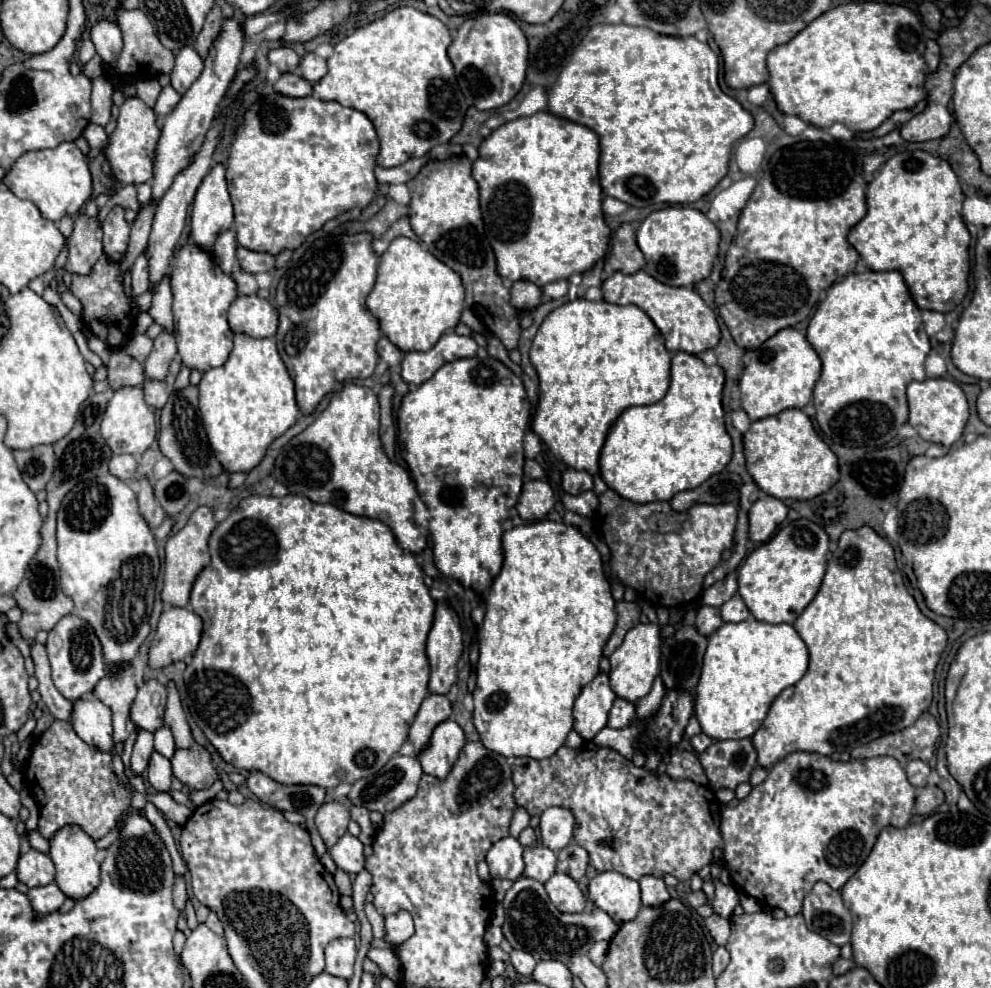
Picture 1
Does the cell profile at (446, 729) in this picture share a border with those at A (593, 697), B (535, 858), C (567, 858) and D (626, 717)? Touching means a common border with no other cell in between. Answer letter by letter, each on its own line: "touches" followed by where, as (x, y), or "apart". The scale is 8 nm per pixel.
A: apart
B: apart
C: apart
D: apart

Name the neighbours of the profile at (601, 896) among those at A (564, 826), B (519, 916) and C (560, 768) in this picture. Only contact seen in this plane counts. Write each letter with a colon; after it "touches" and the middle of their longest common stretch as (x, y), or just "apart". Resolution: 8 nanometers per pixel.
A: apart
B: touches (607, 914)
C: touches (621, 874)

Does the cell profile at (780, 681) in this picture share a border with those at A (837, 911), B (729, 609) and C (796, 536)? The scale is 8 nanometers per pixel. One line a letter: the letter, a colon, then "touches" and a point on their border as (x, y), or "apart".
A: apart
B: touches (737, 622)
C: touches (770, 622)

